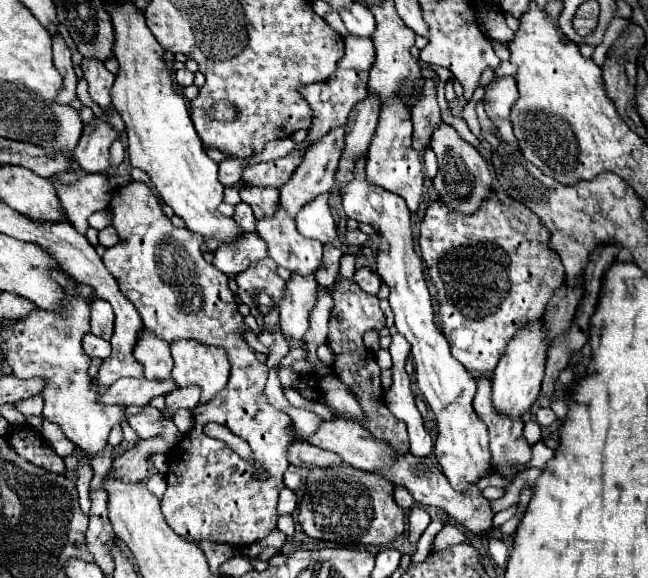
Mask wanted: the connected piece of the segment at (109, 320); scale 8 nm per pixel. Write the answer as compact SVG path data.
M95 300L91 310L93 310L91 312L91 330L93 330L93 334L109 340L111 334L113 334L113 324L115 324L115 314L111 310L111 304L103 302L103 300Z

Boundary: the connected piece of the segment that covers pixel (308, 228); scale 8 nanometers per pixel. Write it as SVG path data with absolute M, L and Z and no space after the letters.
M321 194L319 198L303 206L299 216L295 218L297 230L307 238L319 240L321 244L337 242L337 228L335 228L335 220L331 216L331 208L327 200L329 196Z

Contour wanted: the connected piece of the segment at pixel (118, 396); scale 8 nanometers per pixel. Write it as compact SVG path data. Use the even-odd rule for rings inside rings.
M123 378L117 380L113 386L109 386L101 396L101 404L117 404L117 406L145 406L151 398L159 394L169 394L175 390L173 380L165 382L153 382L147 378Z

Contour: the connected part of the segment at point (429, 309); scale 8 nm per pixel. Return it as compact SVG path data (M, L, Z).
M363 158L355 166L355 178L343 186L341 200L347 218L371 224L383 236L377 254L377 274L391 288L389 304L395 314L395 328L413 346L411 356L415 362L417 384L425 396L425 402L429 404L429 408L437 418L435 456L451 486L455 490L465 490L469 484L475 484L491 470L487 426L479 422L471 404L477 388L475 378L451 356L447 338L443 336L443 332L435 328L433 304L423 276L423 262L415 254L411 242L411 220L409 220L407 204L403 202L401 196L395 196L379 186L367 184Z

